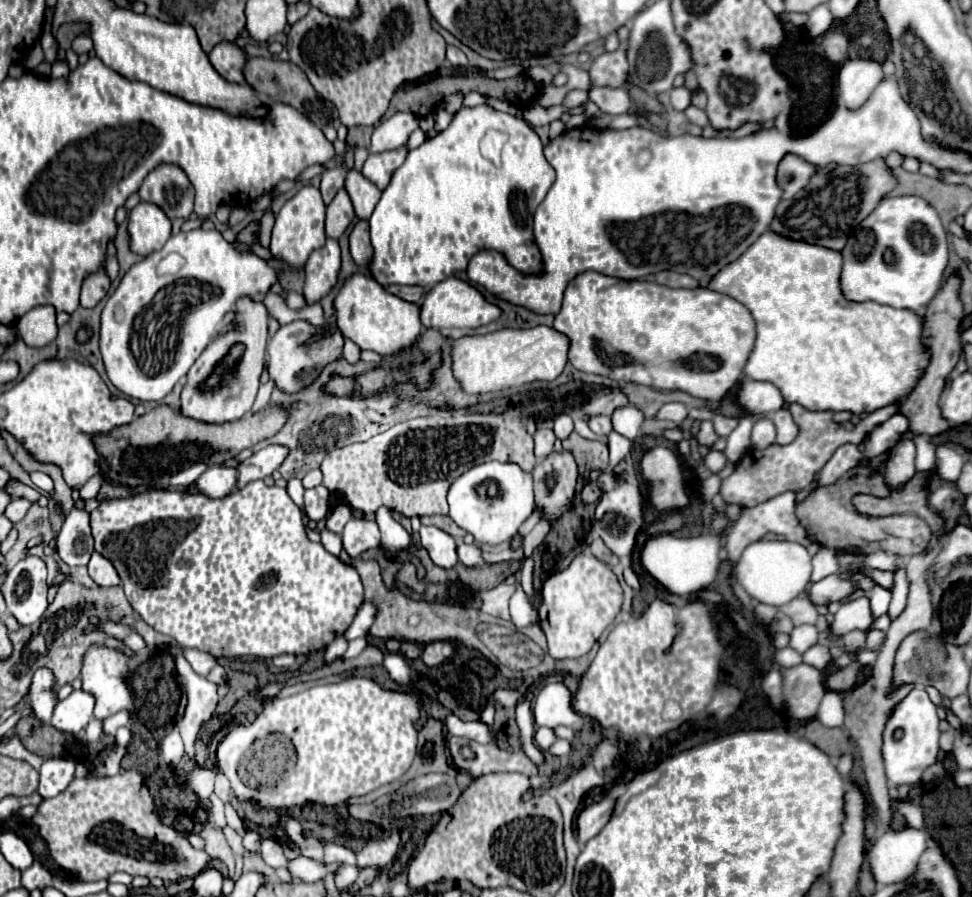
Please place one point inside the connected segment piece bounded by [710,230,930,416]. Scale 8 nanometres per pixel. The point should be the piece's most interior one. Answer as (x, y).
(828, 354)

